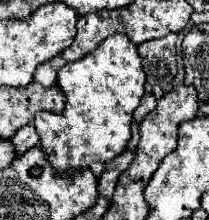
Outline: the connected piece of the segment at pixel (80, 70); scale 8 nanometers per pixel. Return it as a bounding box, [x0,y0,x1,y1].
[34,34,144,174]

